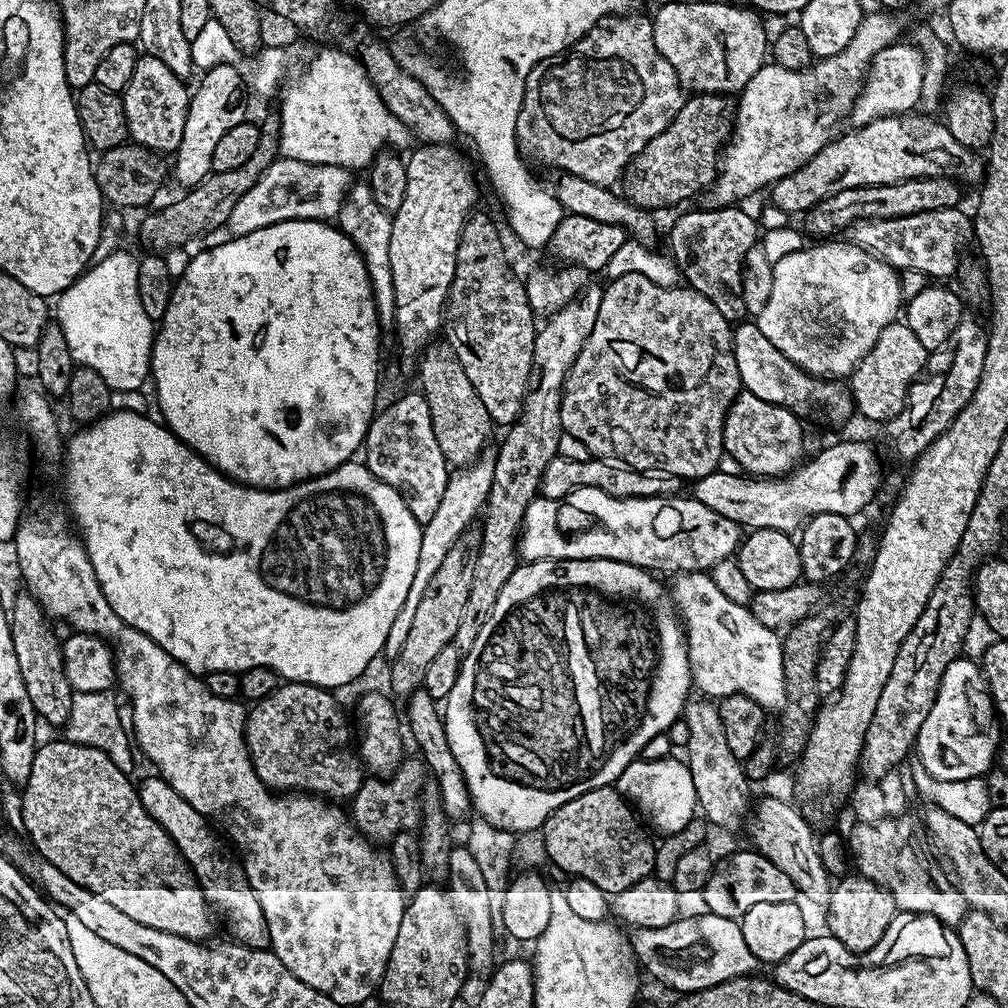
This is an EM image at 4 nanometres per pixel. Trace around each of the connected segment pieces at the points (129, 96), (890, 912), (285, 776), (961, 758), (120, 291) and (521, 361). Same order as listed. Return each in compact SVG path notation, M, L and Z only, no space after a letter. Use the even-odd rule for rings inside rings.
M147 54L141 55L134 66L134 74L130 74L130 82L124 87L124 109L126 110L126 122L131 143L140 144L152 152L159 154L175 153L177 146L182 142L182 126L186 126L186 114L188 113L188 101L190 88L185 81L174 74L162 62L162 58L154 58Z
M859 874L845 875L833 883L826 901L827 908L827 935L838 938L838 942L852 952L865 952L879 942L898 911L894 898L886 889Z
M285 681L249 709L245 717L245 740L255 772L269 789L321 795L333 802L348 802L356 796L364 781L364 766L361 757L350 746L350 728L333 696L327 689L313 684Z
M959 658L951 662L942 674L930 714L926 714L922 730L918 730L914 756L924 760L923 771L927 775L939 780L983 777L997 759L1001 735L1001 725L994 722L994 705L988 695L981 665Z
M124 250L114 251L108 258L93 263L67 290L60 293L54 304L54 320L66 336L73 361L94 370L113 393L136 392L150 380L154 321L138 299L139 259Z
M481 210L473 211L464 223L464 229L458 242L458 254L454 266L454 278L448 291L448 300L444 304L443 331L448 331L447 343L452 345L466 378L470 378L486 414L490 414L493 425L511 426L520 416L524 405L524 395L528 389L528 379L534 358L534 342L538 331L538 317L532 312L528 301L528 289L525 281L512 273L508 260L504 257L504 244L500 241L500 232L496 224Z

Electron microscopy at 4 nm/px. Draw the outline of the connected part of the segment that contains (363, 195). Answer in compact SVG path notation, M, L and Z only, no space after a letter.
M353 183L348 189L347 198L340 207L336 224L351 238L363 258L364 265L367 268L367 276L370 278L372 293L374 294L375 313L378 314L381 329L393 329L396 324L396 319L394 318L396 305L394 278L391 273L390 263L392 216L382 210L378 203L374 201L369 183Z

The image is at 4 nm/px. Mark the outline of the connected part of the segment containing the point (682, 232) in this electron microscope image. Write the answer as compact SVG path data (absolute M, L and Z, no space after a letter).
M712 206L709 212L684 212L672 224L671 259L687 287L710 298L722 318L740 322L748 316L742 298L746 254L758 244L758 220L740 206Z

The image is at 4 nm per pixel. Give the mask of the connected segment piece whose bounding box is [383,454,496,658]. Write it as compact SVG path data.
M484 454L473 464L457 467L449 475L448 485L446 491L442 493L442 502L438 505L438 511L434 513L434 518L430 518L430 522L422 526L422 546L418 549L418 570L410 586L410 594L406 594L406 602L402 602L402 610L398 610L398 615L395 616L394 623L390 626L390 634L386 634L383 651L385 657L394 657L398 654L398 650L402 650L402 645L405 644L406 637L410 634L410 626L414 622L418 602L422 602L422 594L426 591L426 586L430 586L430 578L434 578L438 566L442 566L442 561L446 558L450 546L454 546L454 542L460 535L473 527L472 519L476 515L477 519L487 505L488 495L494 482L495 465L495 455Z

